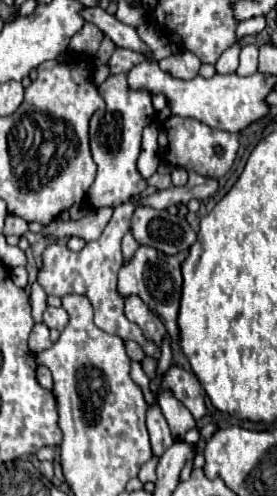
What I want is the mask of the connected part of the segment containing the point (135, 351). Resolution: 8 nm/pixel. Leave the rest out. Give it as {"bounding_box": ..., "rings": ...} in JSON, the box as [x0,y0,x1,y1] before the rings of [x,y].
{"bounding_box":[124,340,145,363],"rings":[[[126,340],[124,343],[127,355],[130,357],[130,359],[140,363],[145,357],[145,352],[143,351],[142,347],[132,340]]]}

